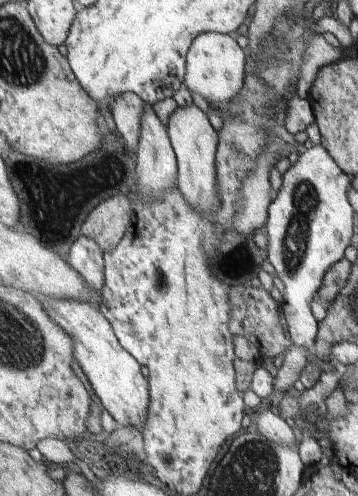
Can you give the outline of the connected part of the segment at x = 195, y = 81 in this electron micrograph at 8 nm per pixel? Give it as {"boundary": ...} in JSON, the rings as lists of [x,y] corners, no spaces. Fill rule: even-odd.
{"boundary":[[[215,32],[201,34],[189,50],[185,84],[189,90],[198,93],[208,103],[228,103],[236,99],[245,86],[247,53],[247,49],[236,42],[234,35]]]}

